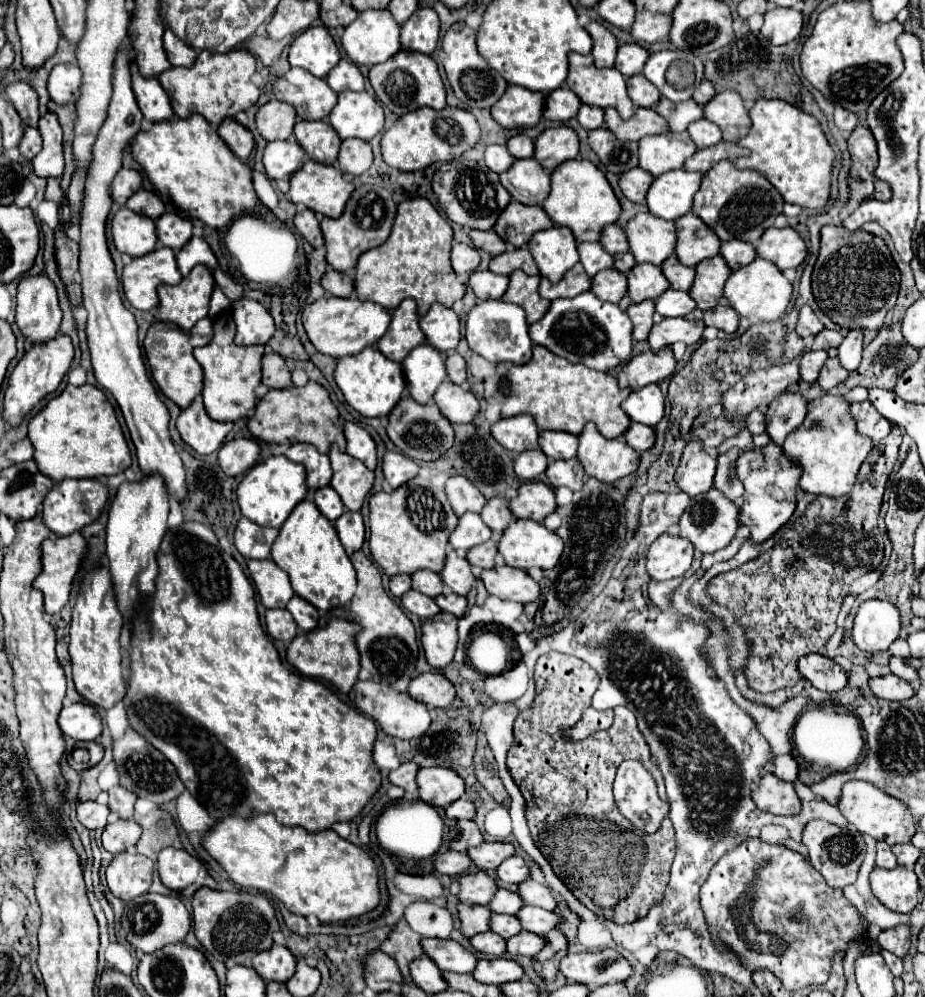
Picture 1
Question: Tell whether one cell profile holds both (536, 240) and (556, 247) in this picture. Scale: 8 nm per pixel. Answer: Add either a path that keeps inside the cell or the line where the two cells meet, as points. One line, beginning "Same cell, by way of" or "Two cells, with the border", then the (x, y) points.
Same cell, by way of (546, 240)

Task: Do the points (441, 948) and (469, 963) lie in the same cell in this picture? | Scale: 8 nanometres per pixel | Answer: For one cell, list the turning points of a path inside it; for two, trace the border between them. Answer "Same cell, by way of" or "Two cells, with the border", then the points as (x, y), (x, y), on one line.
Same cell, by way of (455, 952)

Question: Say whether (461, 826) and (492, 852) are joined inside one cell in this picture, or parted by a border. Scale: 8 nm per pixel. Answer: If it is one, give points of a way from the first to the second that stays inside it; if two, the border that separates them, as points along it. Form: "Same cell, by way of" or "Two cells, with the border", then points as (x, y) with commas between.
Two cells, with the border (465, 853), (468, 849), (470, 849), (470, 847), (475, 847), (478, 846), (480, 843), (485, 842)

